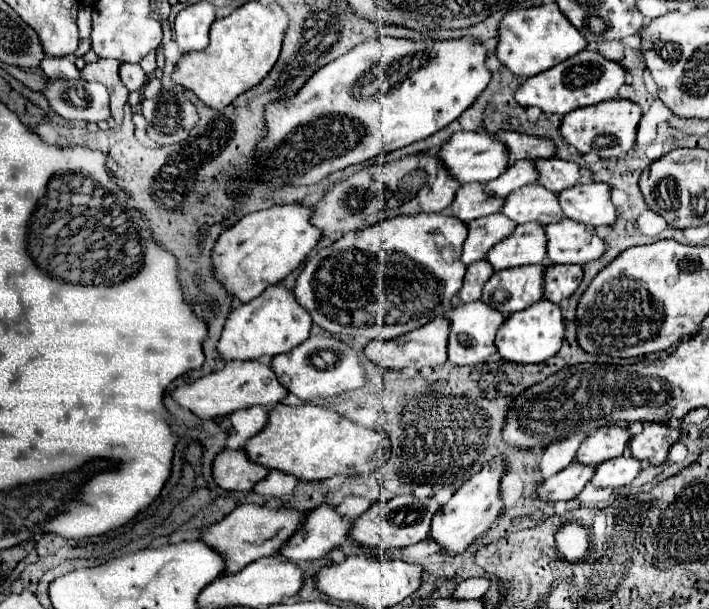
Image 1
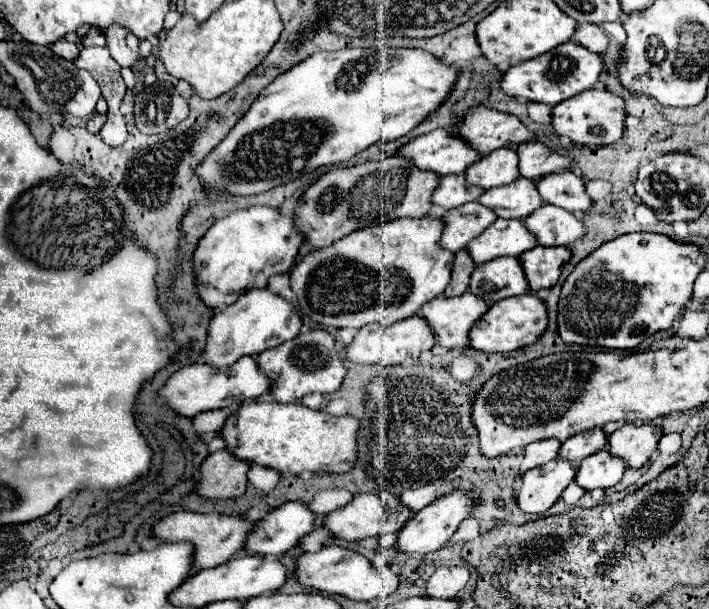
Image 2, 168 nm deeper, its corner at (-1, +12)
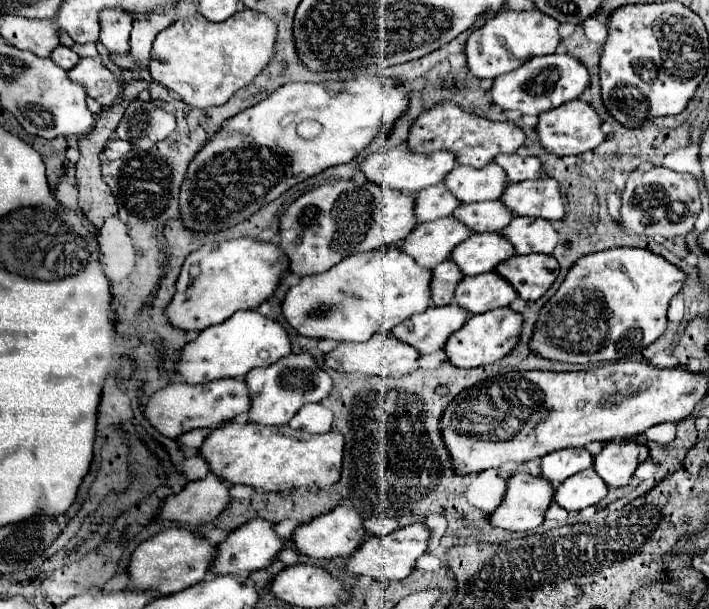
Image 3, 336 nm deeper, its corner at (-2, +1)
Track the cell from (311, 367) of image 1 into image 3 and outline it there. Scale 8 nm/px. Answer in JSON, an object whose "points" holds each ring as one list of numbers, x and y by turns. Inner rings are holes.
{"points":[[290,353,266,369,252,369,246,375,246,385,250,393,248,421,260,425,286,425,302,405,322,401,332,389,332,379,316,365,310,353]]}

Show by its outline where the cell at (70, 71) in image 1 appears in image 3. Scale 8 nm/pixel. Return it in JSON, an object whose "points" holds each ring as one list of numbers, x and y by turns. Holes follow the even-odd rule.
{"points":[[58,45,56,47,56,51,52,51,52,55,50,55,50,59,54,61,54,63,58,63,62,69,72,69,76,63,78,63,78,55,70,49,70,47,64,47,64,45]]}

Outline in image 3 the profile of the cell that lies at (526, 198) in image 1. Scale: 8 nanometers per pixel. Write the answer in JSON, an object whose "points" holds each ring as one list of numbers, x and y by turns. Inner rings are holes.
{"points":[[478,201,470,205,458,205,452,217,474,233,496,233,500,227,508,225,512,213,500,201]]}

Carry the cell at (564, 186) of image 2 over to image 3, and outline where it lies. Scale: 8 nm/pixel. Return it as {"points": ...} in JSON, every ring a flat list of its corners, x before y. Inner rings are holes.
{"points":[[552,177,508,183,500,201,518,217,540,217,548,221,564,217,564,197,558,189,558,181]]}

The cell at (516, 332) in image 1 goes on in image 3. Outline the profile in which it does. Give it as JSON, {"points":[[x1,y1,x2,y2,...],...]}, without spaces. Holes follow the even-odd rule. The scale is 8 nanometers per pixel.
{"points":[[508,307,496,309,496,311,486,311,484,315,472,315,462,325,462,329,458,329,456,333,452,333,448,337,448,341,444,345,444,353,446,353,448,361,460,369,488,365,488,363,500,361,504,355,508,355,508,351,512,351,512,347,516,345,516,339,520,337,520,329,522,329,522,315,514,313]]}

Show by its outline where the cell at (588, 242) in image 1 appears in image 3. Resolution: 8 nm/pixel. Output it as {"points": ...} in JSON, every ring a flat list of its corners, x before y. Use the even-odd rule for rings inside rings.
{"points":[[512,217,512,221,500,231,500,235,512,243,516,255,530,253,550,255,558,241,556,229,546,219]]}

